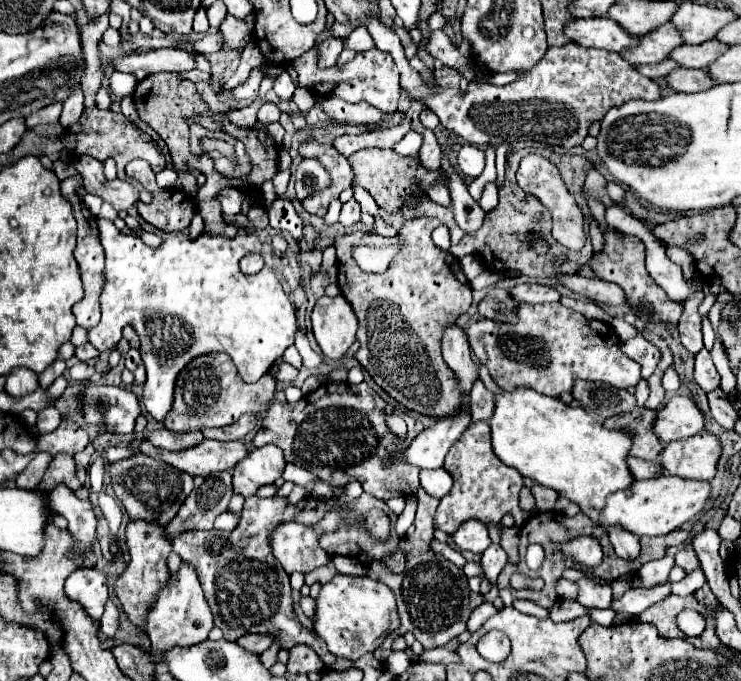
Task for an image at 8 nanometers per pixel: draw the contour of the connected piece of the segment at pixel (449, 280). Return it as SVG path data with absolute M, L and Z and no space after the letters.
M411 218L399 232L399 238L405 240L405 248L391 260L389 268L383 274L369 274L363 272L351 256L349 250L349 264L339 264L341 272L345 274L345 284L341 286L343 296L359 314L359 330L357 340L361 344L355 358L359 364L371 374L377 386L381 386L391 398L403 404L407 410L429 414L435 418L447 418L457 414L459 410L471 408L471 396L461 392L455 372L447 366L441 356L441 332L443 326L455 322L461 314L465 314L471 306L471 288L467 278L461 272L459 260L445 250L439 250L433 240L431 232L441 222L435 218Z

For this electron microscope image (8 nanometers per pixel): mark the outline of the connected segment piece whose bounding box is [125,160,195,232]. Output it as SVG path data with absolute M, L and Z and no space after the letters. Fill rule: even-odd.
M135 160L127 164L126 173L130 178L140 182L153 196L149 204L137 202L141 218L163 232L183 232L189 228L191 218L195 216L195 204L189 194L181 190L163 190L156 183L155 173L151 172L145 160ZM141 172L141 174L139 174ZM149 172L149 174L143 174Z

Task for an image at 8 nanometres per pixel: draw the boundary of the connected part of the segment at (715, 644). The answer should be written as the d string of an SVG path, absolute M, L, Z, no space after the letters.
M707 618L707 626L705 626L705 630L703 630L703 634L698 637L689 638L689 642L696 648L699 649L709 649L709 650L717 650L719 646L721 646L721 642L719 642L719 638L715 636L715 628L713 628L713 620L711 618Z

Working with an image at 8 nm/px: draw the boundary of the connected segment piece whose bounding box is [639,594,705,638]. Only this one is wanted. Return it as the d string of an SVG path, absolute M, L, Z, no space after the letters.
M669 594L667 598L659 600L657 604L649 606L643 614L639 614L639 620L641 622L651 622L653 626L657 626L659 634L663 638L681 638L681 630L677 628L675 624L675 616L677 612L681 612L683 608L695 608L699 612L705 612L697 600L693 596L675 596L675 594Z

